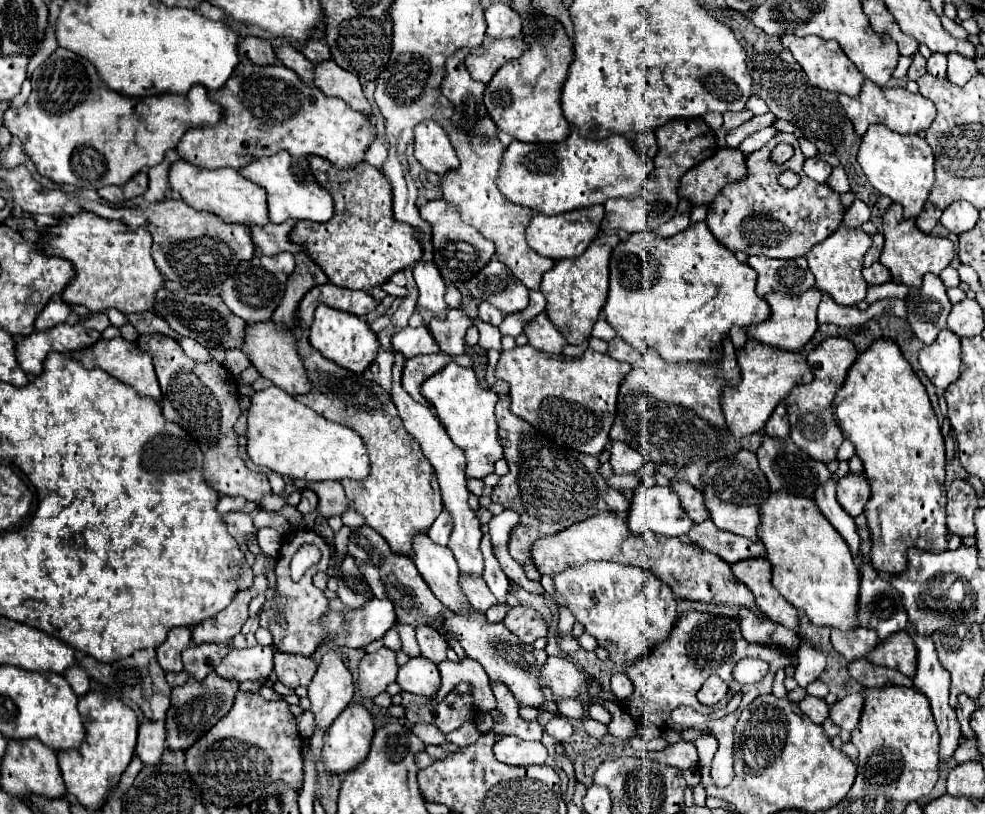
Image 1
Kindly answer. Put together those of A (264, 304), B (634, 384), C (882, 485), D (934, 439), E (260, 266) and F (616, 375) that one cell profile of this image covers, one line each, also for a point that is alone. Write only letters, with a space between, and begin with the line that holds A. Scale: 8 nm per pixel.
A E
B
C D
F

